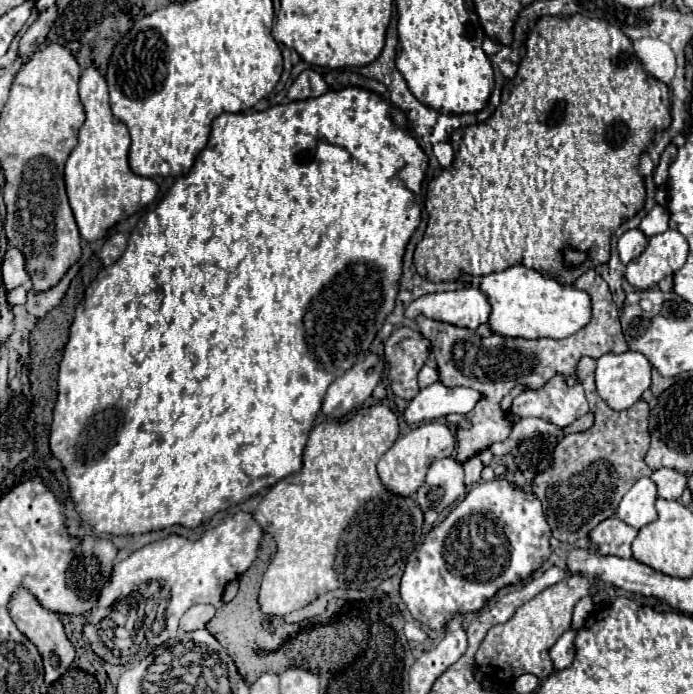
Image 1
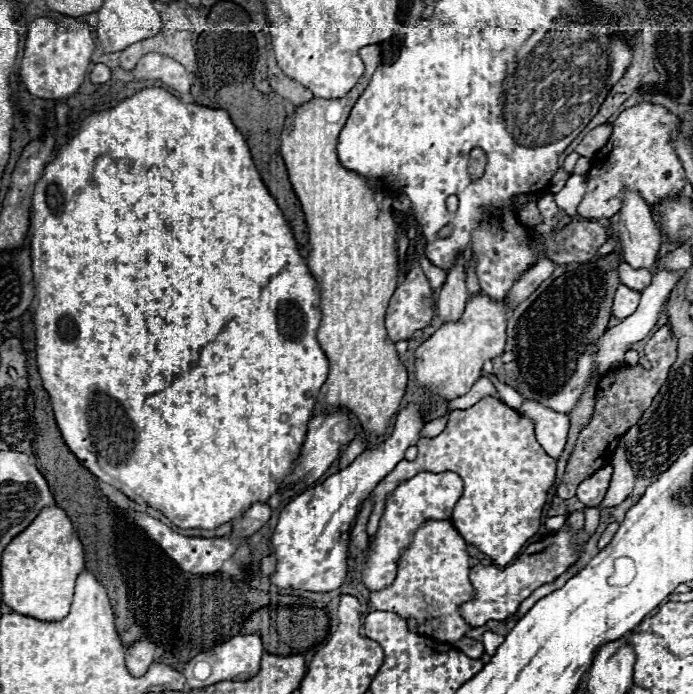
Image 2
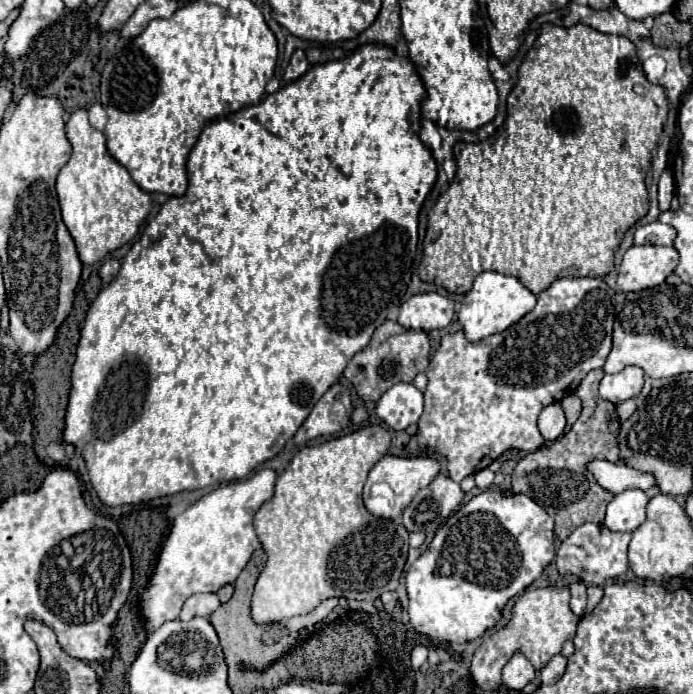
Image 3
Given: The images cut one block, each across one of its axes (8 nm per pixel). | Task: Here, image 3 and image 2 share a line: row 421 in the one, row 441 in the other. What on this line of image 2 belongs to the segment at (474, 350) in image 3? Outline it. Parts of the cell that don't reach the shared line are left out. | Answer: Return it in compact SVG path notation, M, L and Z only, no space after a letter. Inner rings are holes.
M482 398L474 406L466 410L454 410L450 414L448 426L434 438L420 438L418 442L418 458L414 462L402 460L372 492L374 494L374 512L368 522L368 536L374 536L380 524L380 518L386 508L386 498L396 490L398 484L404 480L410 480L418 472L456 472L464 482L464 494L460 496L458 504L454 506L452 524L454 528L464 536L466 542L474 544L480 552L488 554L496 566L506 566L514 560L514 556L520 552L524 542L532 538L540 528L540 516L542 508L548 500L548 490L552 488L556 480L556 460L548 456L542 446L536 442L534 436L534 422L528 418L522 418L516 410L508 408L504 402L498 402L494 398Z

